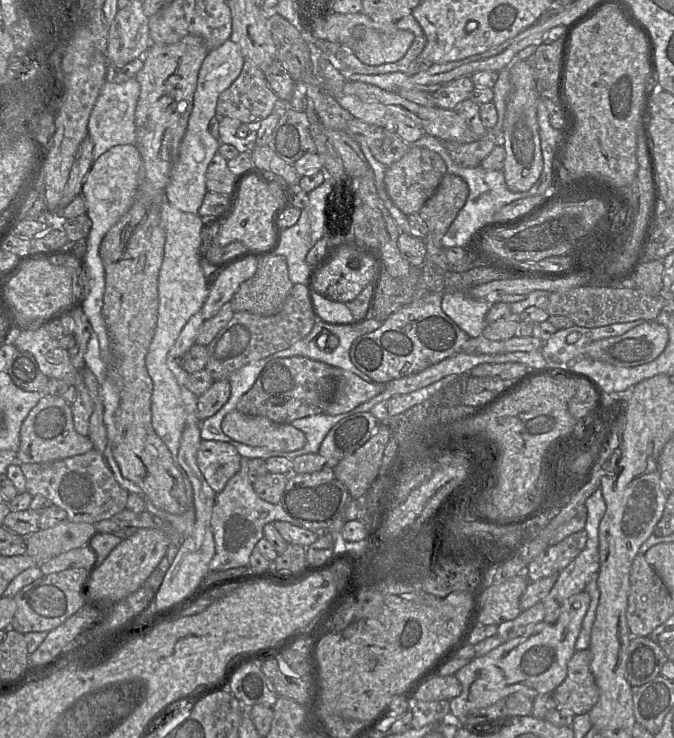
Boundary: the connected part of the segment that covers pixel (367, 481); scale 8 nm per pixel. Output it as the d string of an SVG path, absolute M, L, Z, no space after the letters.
M378 423L370 439L340 460L334 468L336 478L347 488L353 499L362 497L377 478L389 439L388 424Z

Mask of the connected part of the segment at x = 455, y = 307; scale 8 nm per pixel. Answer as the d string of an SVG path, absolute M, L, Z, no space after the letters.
M454 292L443 295L441 308L470 338L477 338L488 325L486 314L493 304Z

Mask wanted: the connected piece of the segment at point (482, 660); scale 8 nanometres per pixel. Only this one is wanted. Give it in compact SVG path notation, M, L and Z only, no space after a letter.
M586 591L573 595L569 600L569 609L555 623L542 621L534 624L522 636L474 658L457 671L455 676L463 690L458 697L450 700L451 713L460 719L473 709L486 708L513 693L522 693L531 699L540 694L552 693L567 676L567 665L576 652L575 644L590 600Z

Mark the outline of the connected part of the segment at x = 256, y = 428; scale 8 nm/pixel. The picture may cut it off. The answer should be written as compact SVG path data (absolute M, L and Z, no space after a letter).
M237 409L224 417L221 428L231 439L250 447L292 452L306 444L305 434L291 424L278 424L264 416L249 416Z

